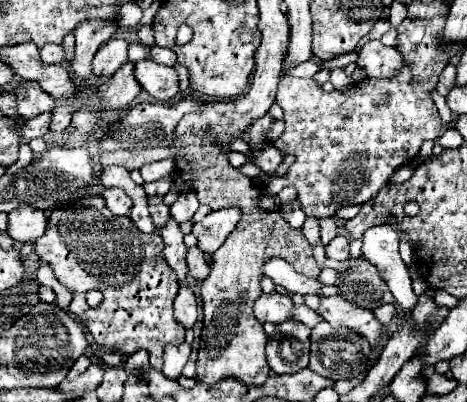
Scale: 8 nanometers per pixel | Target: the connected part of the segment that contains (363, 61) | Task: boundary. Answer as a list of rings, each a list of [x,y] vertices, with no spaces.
[[[368,41],[358,53],[358,67],[362,67],[368,77],[392,77],[400,65],[400,51],[394,47],[386,47],[380,41]]]

